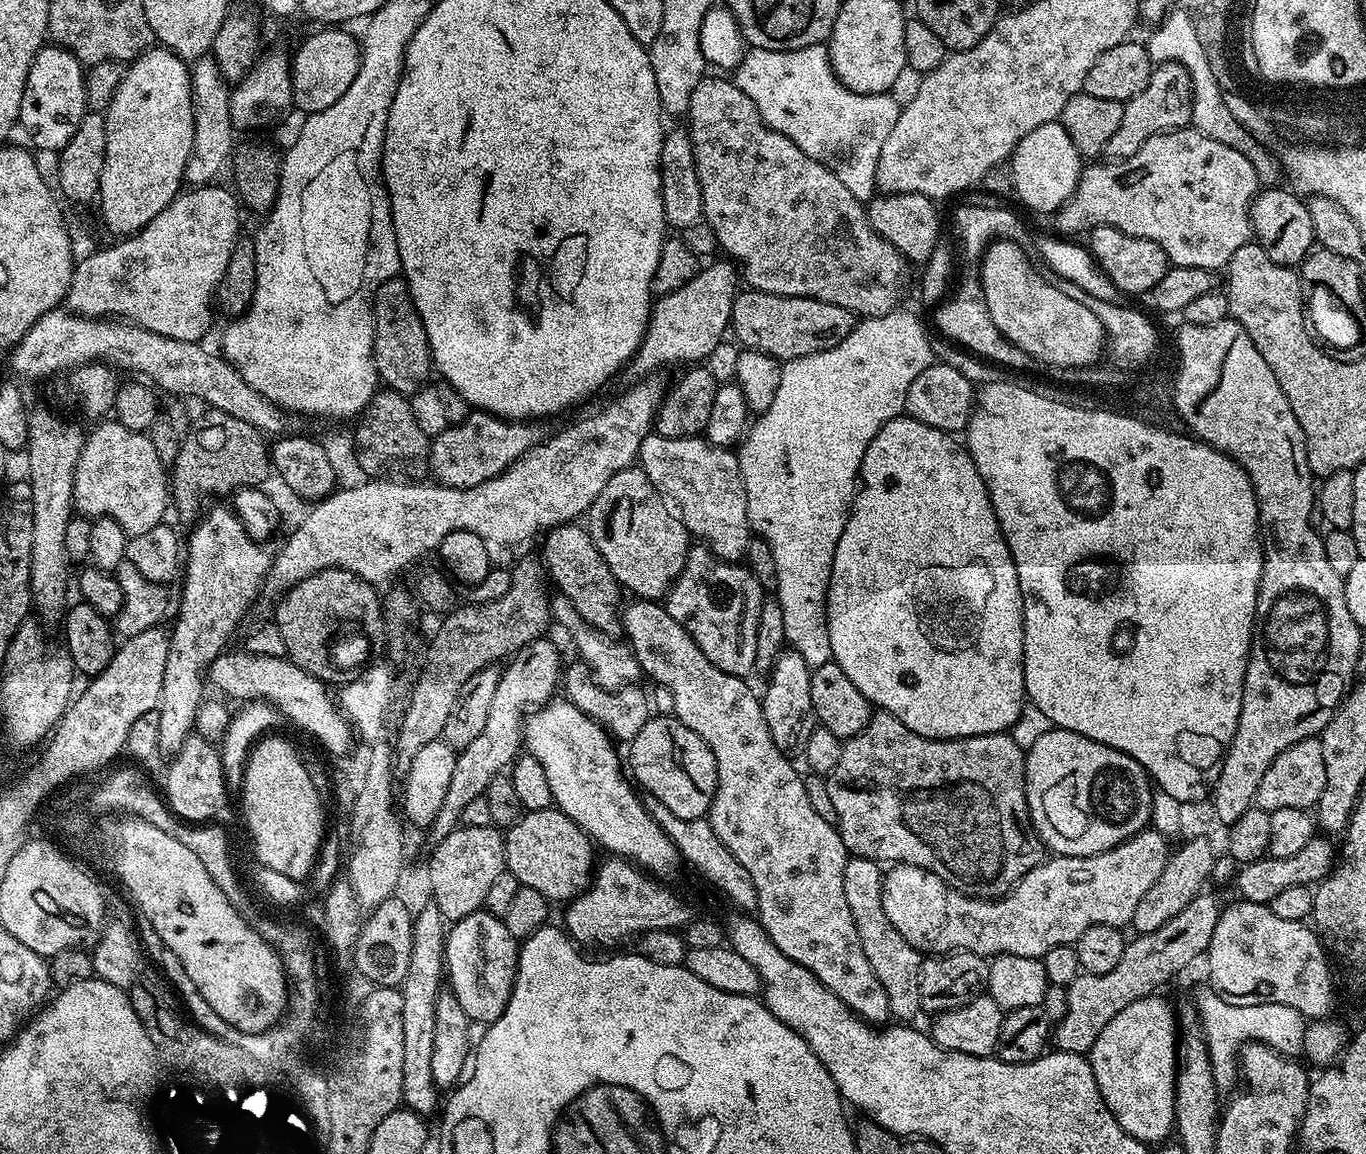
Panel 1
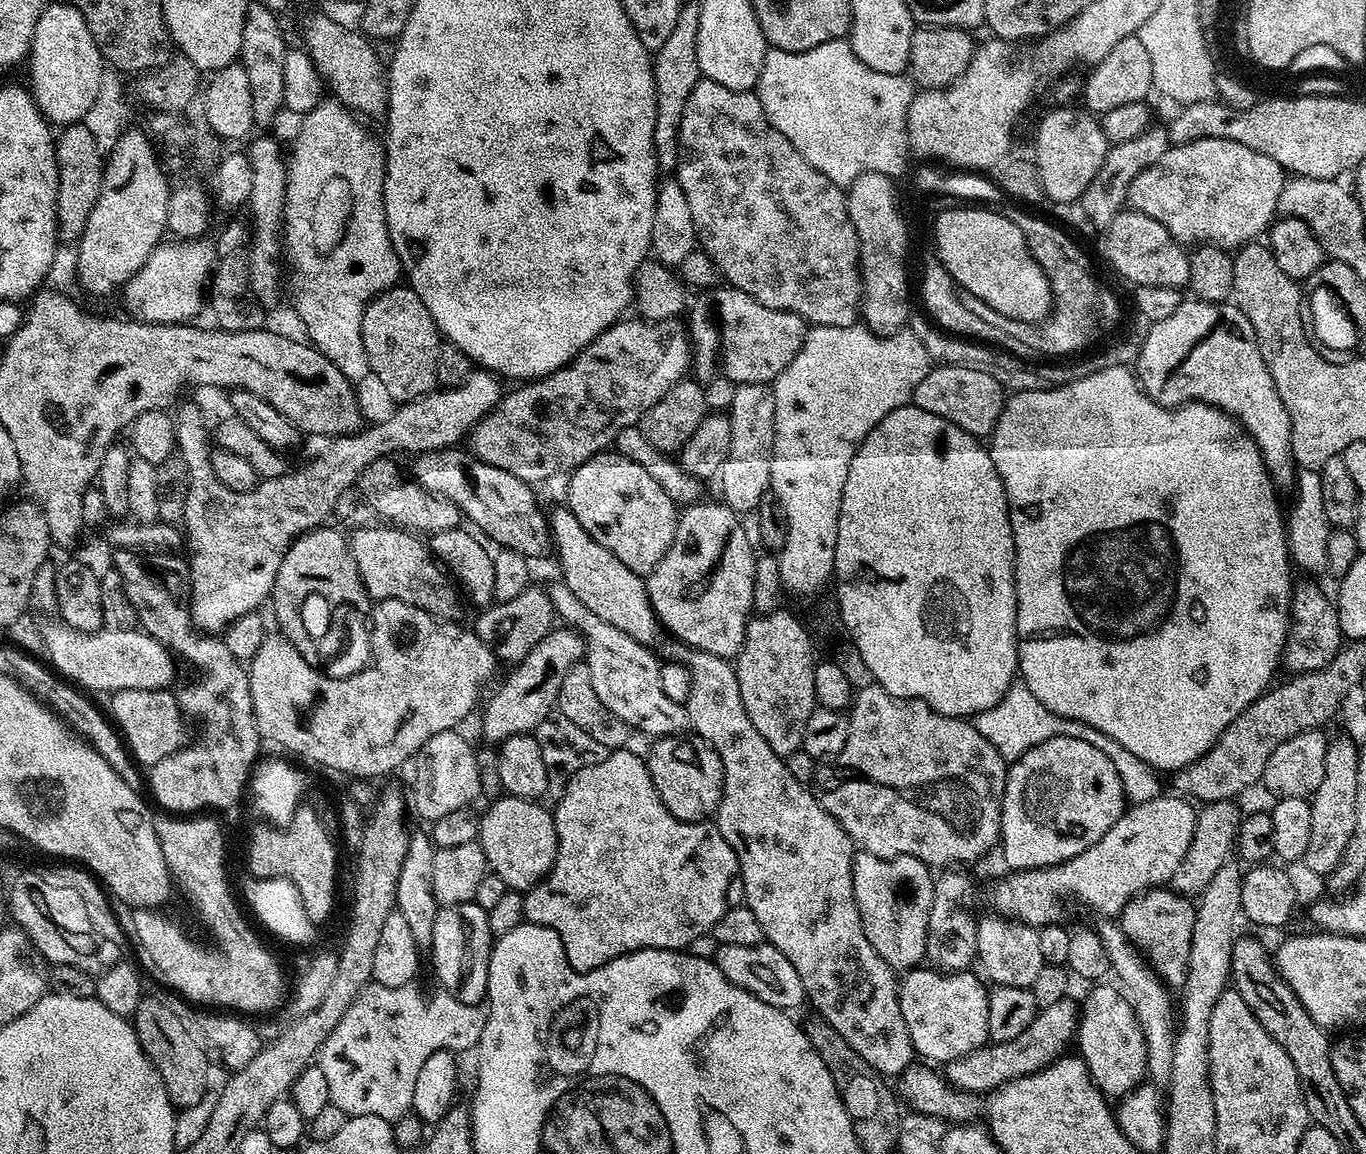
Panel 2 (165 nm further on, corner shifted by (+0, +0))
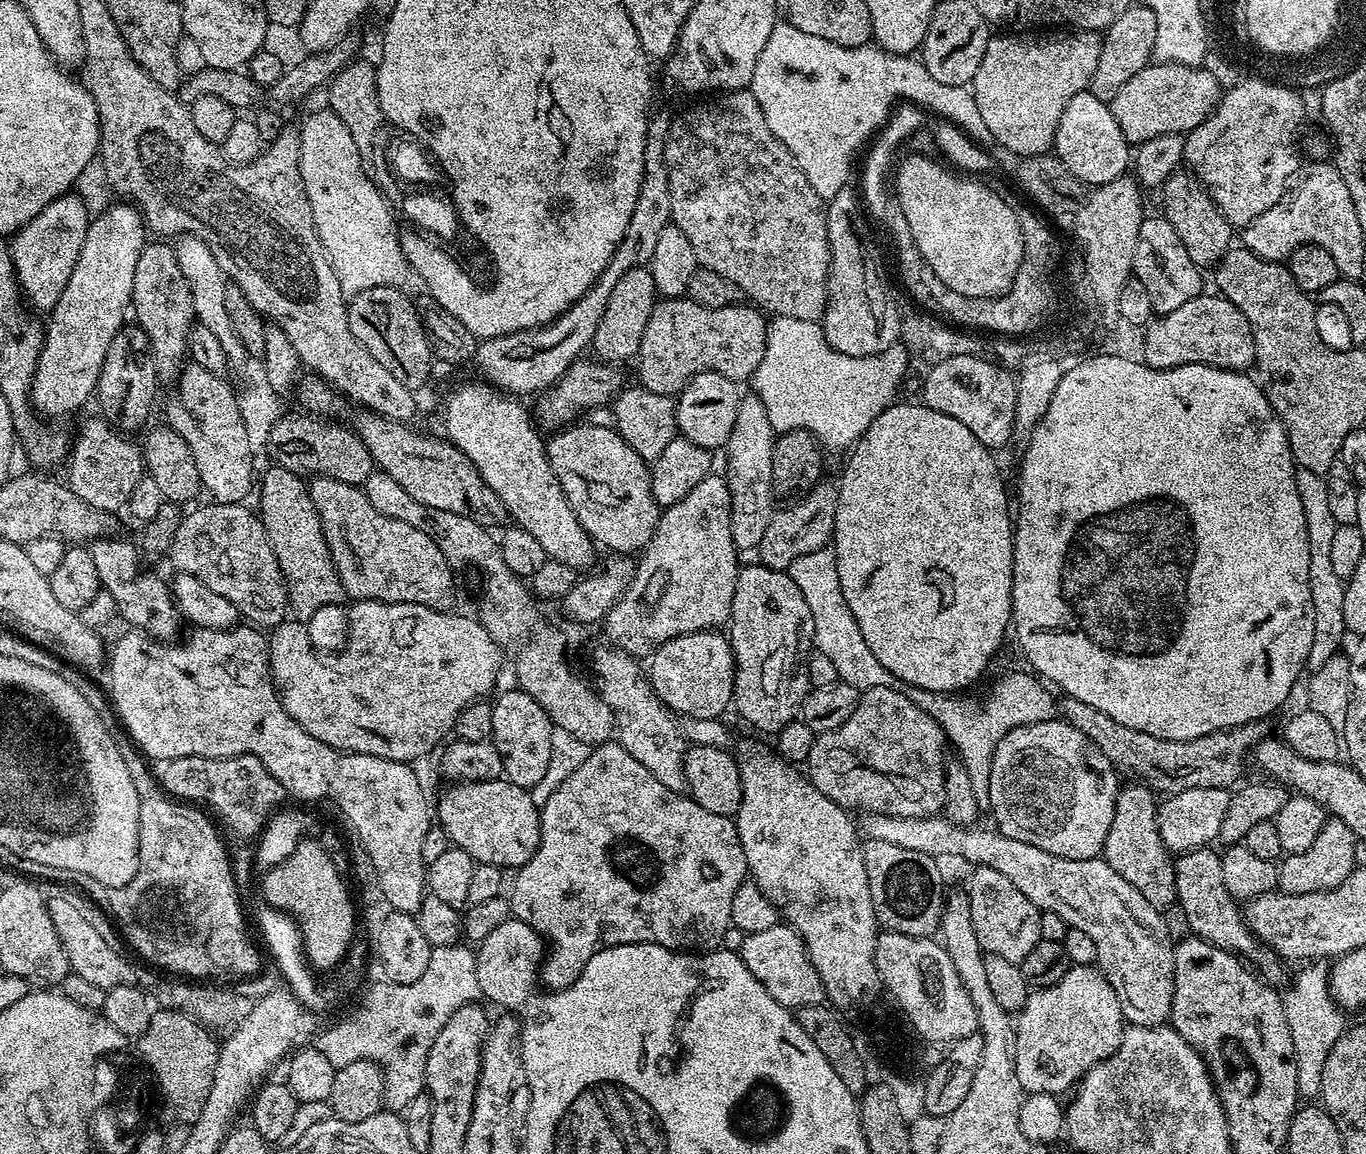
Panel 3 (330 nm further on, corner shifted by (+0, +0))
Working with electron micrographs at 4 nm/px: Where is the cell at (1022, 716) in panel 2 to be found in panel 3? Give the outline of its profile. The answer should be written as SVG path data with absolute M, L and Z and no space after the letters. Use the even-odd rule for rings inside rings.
M825 546L818 551L810 551L801 558L796 558L788 569L794 578L802 598L806 598L806 606L810 606L810 618L814 618L814 634L812 642L815 651L826 654L830 658L834 670L838 670L838 680L854 686L862 693L874 690L874 686L899 688L914 706L926 710L938 722L944 739L949 745L956 747L955 755L962 766L966 766L966 774L970 778L970 787L974 790L974 798L978 798L981 810L989 807L990 770L994 750L1010 730L1018 726L1030 726L1034 722L1046 722L1057 719L1058 700L1052 697L1053 689L1039 675L1031 671L1012 672L1004 676L988 692L982 704L975 704L972 700L960 700L959 695L951 692L931 692L922 690L922 686L901 684L899 678L890 674L877 656L866 646L866 638L862 638L862 630L858 630L858 622L846 606L846 594L842 594L841 582L837 572L837 558L833 547Z

